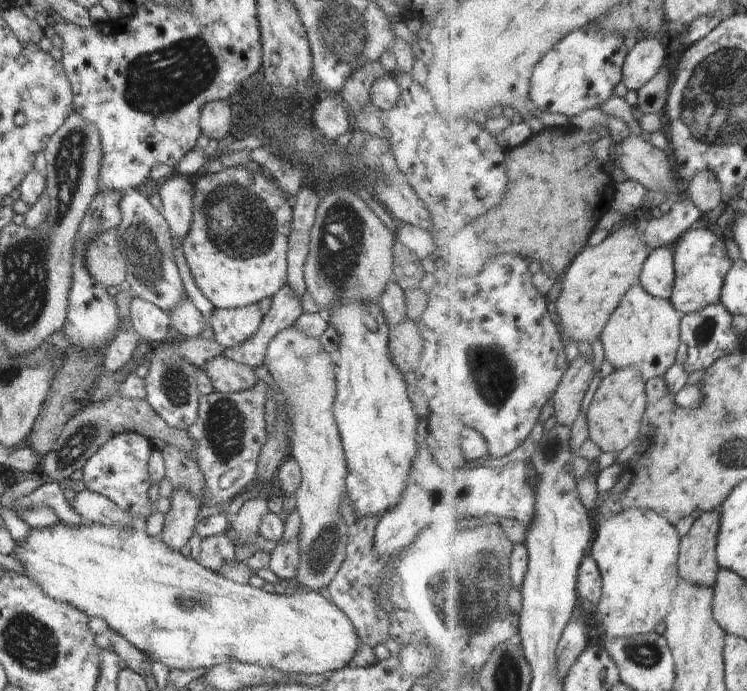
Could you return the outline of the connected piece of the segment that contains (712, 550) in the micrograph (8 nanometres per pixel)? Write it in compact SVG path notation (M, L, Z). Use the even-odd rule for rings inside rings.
M719 509L701 513L690 534L683 538L679 564L682 579L692 584L716 588L722 570L717 553L720 528L722 514Z

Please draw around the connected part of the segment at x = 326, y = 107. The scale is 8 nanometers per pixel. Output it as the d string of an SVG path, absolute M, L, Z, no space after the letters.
M339 95L322 96L311 114L313 124L328 140L336 140L352 128L351 114Z

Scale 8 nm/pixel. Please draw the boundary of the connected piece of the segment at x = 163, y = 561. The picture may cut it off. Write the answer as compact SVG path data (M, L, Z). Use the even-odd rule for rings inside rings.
M58 521L58 524L54 524L50 528L31 529L28 536L24 538L24 542L15 545L13 554L13 557L19 560L22 568L26 570L26 576L34 584L38 584L44 590L46 596L50 596L56 602L66 602L66 604L74 606L76 610L82 610L89 618L96 616L96 618L106 620L109 628L118 632L120 636L124 636L133 647L141 650L151 660L166 664L170 669L178 668L186 671L195 668L209 669L222 663L238 661L260 665L264 668L272 667L286 672L286 674L326 675L348 666L352 656L358 652L360 644L363 643L360 642L360 638L358 638L352 622L348 620L348 616L344 616L344 612L336 608L336 605L327 597L326 592L296 588L289 593L277 595L264 589L257 589L250 584L241 585L217 572L204 568L193 559L184 558L180 552L174 552L172 548L168 548L159 536L148 536L144 527L116 528L116 526L112 526L112 528L108 528L94 523L90 523L90 526L64 526L62 522Z

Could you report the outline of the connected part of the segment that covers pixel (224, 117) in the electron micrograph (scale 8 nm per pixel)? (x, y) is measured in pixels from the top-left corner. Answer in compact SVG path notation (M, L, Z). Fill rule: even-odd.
M208 101L200 111L199 125L201 134L208 138L224 143L230 139L230 128L232 128L232 114L230 104L223 101Z

